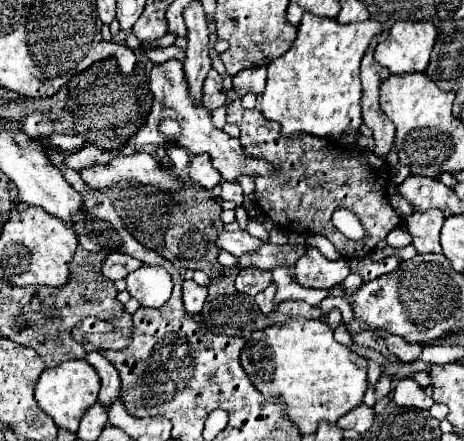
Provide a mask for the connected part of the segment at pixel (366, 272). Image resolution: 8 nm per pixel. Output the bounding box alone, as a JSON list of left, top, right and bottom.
[350,257,400,281]

